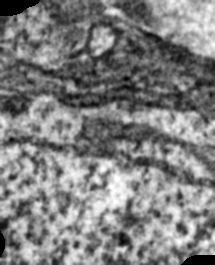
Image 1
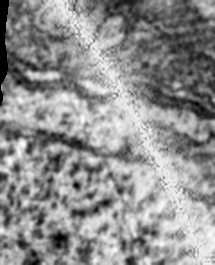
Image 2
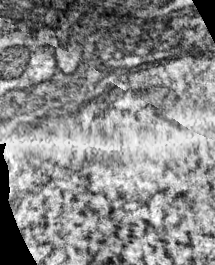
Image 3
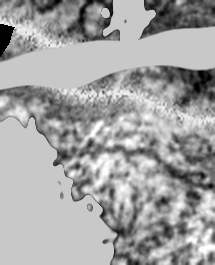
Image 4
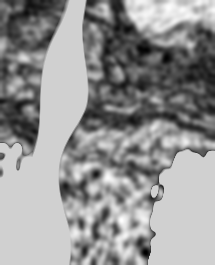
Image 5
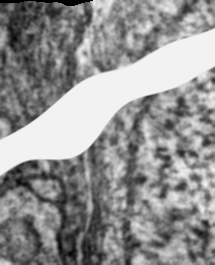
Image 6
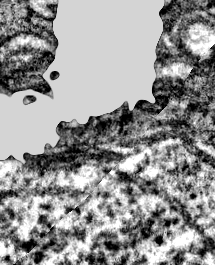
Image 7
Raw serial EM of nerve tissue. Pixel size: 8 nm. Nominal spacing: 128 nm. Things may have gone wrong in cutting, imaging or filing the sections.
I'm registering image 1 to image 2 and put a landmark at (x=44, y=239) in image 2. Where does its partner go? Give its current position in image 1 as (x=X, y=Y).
(x=51, y=248)

